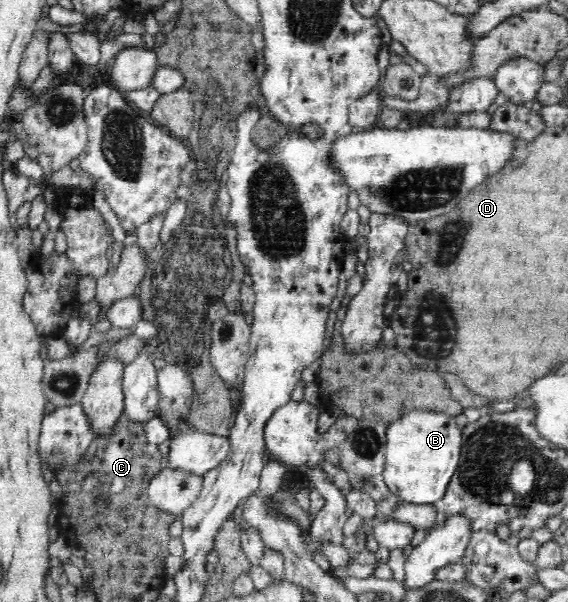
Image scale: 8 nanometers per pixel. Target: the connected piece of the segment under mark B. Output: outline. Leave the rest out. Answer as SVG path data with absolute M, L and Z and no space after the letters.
M411 410L400 416L387 429L385 483L404 502L434 504L443 499L459 465L462 449L462 430L455 418L433 410Z

